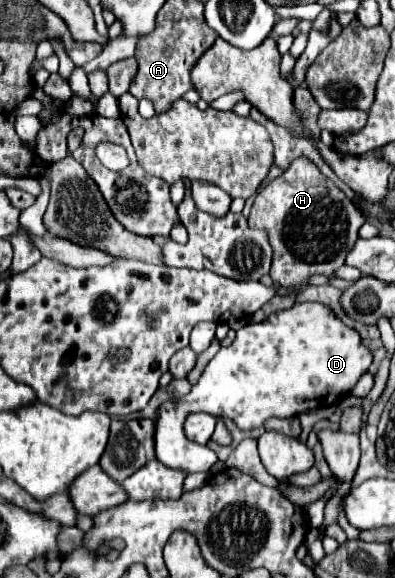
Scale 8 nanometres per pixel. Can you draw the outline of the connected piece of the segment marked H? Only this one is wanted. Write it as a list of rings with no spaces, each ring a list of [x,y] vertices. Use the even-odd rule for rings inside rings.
[[[297,157],[283,175],[263,187],[255,195],[249,215],[249,227],[263,229],[269,235],[269,243],[273,247],[271,279],[277,285],[295,291],[307,287],[313,275],[335,273],[359,239],[363,223],[365,217],[353,201],[347,199],[345,193],[307,157]]]

